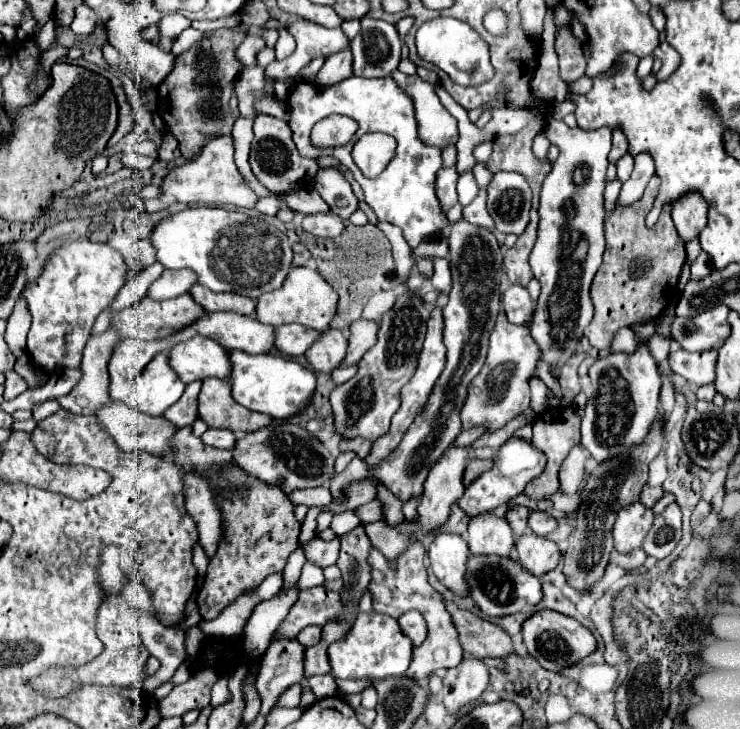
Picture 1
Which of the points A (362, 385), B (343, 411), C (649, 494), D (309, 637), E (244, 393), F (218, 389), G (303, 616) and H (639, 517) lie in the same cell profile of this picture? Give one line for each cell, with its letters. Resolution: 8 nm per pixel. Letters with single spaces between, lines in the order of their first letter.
A B
C
D
E
F
G
H

